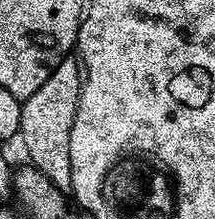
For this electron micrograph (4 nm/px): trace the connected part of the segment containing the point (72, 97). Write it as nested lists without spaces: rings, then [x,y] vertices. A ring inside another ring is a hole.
[[[67,56],[28,99],[22,102],[19,139],[28,152],[31,165],[44,172],[61,191],[71,184],[71,128],[78,111],[84,76],[79,61]]]

